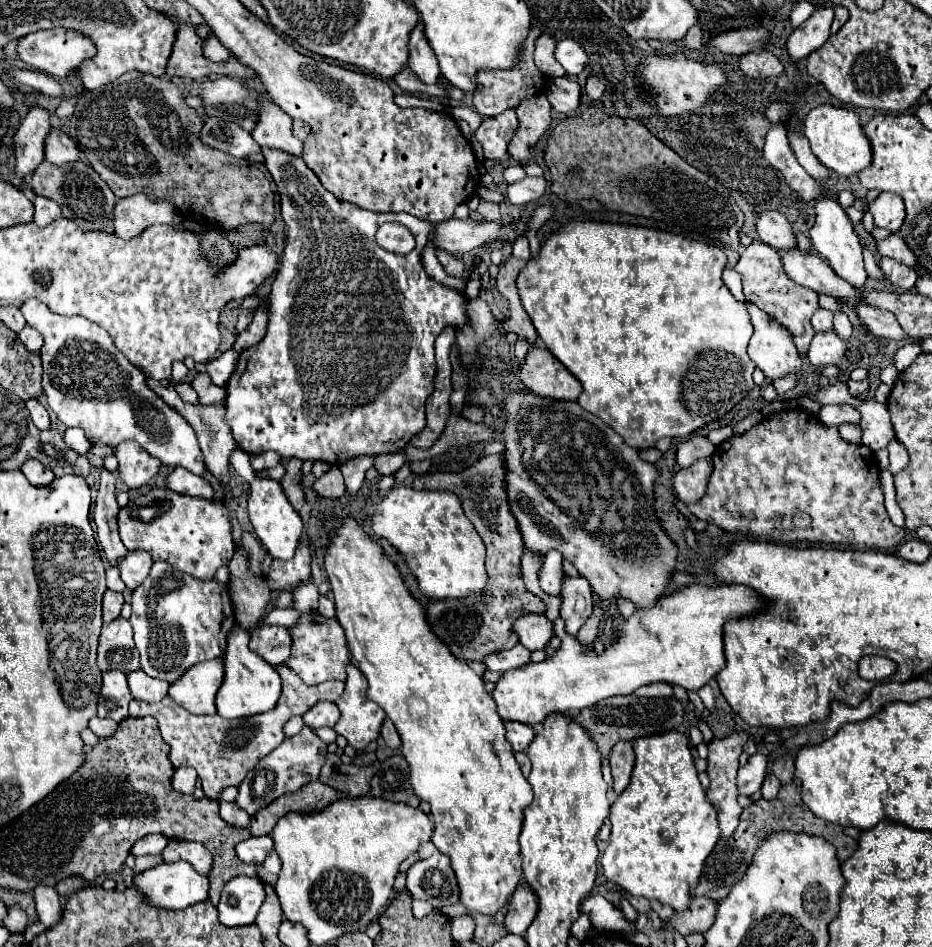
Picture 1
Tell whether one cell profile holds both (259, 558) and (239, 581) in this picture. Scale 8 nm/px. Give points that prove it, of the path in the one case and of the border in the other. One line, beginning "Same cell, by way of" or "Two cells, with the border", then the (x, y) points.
Two cells, with the border (241, 542), (247, 550), (252, 572), (259, 577), (265, 577)

